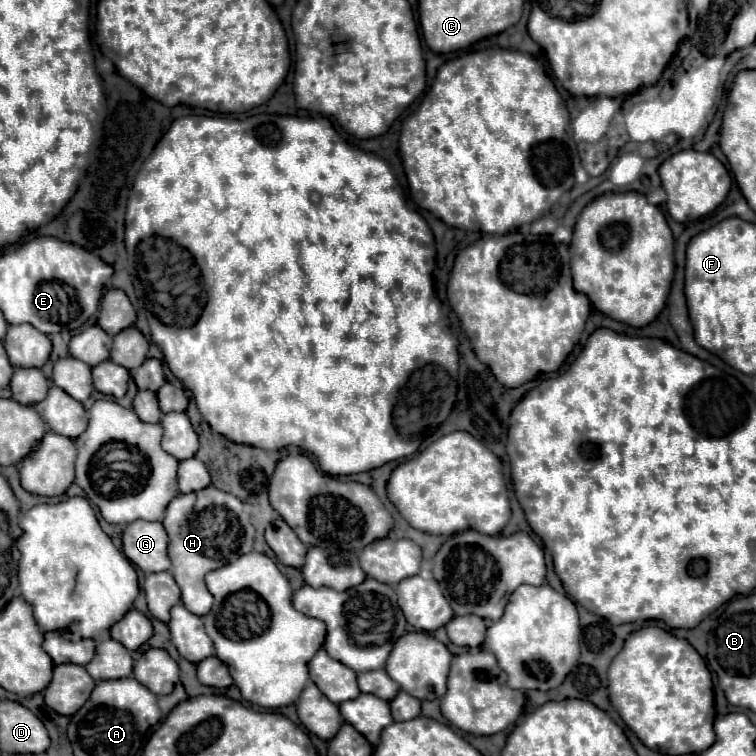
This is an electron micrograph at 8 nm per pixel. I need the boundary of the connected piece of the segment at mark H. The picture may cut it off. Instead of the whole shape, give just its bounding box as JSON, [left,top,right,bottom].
[162,485,254,615]

